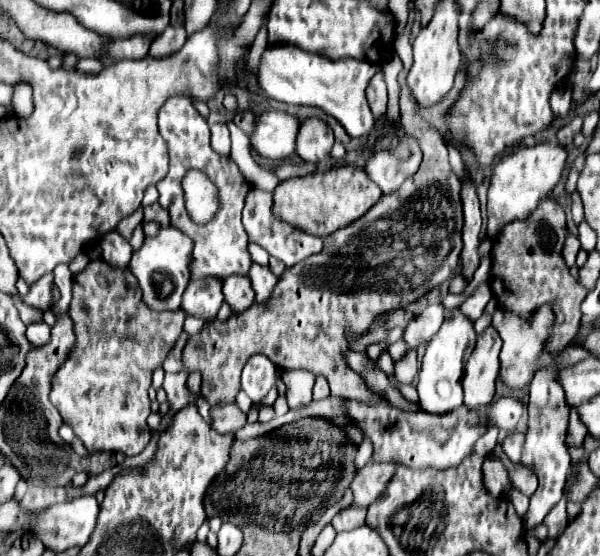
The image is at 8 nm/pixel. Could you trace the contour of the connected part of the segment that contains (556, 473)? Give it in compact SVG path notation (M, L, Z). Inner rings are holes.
M546 367L536 373L530 383L530 403L528 403L528 433L522 449L522 465L530 467L538 477L538 489L530 497L530 507L524 517L524 525L528 529L540 525L550 509L562 499L562 487L570 469L570 453L566 447L566 431L568 431L568 415L570 409L564 401L564 393L552 381L552 373L558 373L556 367Z

